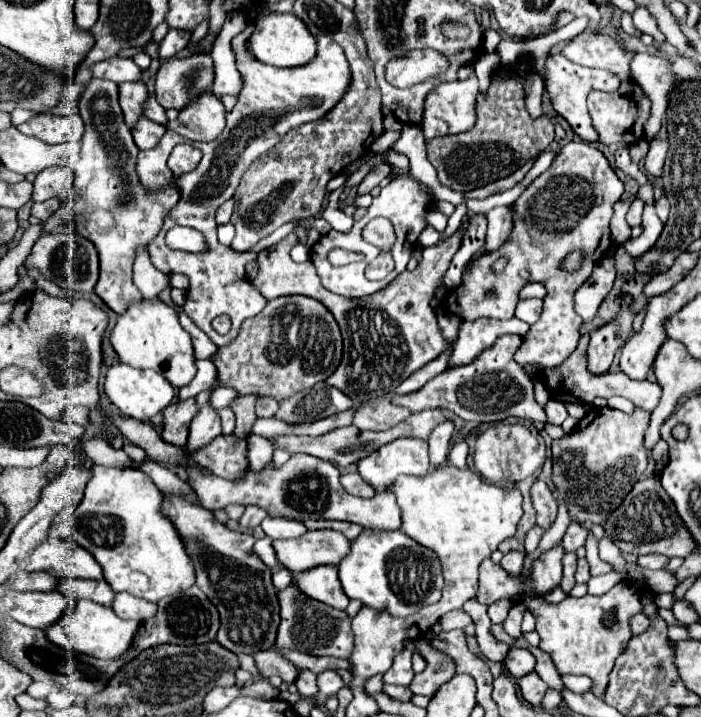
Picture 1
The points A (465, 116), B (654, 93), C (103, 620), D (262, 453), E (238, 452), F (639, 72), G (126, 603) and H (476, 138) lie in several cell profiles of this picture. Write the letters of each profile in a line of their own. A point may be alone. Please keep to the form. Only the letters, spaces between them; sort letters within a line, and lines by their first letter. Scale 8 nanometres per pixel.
A
B F
C
D
E
G
H

